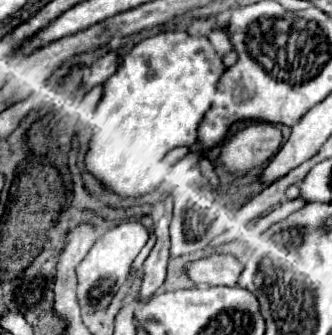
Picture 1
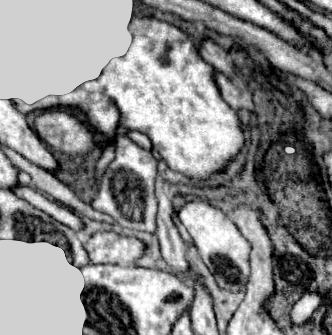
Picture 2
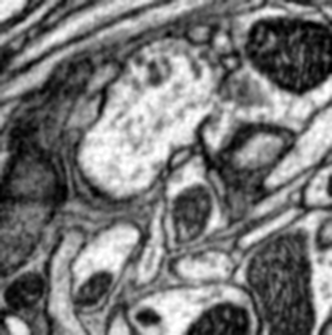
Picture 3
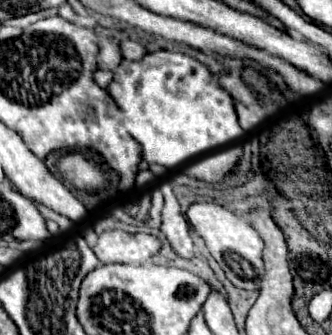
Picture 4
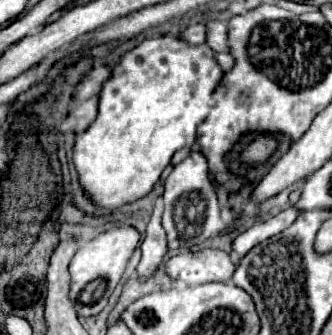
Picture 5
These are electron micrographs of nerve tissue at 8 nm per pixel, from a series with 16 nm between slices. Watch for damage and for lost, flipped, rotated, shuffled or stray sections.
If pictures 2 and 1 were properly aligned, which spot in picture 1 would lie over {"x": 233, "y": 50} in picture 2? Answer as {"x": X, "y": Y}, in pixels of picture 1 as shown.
{"x": 82, "y": 65}

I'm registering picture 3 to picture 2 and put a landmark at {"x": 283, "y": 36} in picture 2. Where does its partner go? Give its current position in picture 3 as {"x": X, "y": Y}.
{"x": 37, "y": 55}

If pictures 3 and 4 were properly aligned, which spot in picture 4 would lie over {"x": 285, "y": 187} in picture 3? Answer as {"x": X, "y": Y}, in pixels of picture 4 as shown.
{"x": 61, "y": 215}

